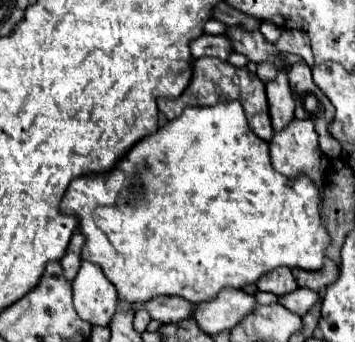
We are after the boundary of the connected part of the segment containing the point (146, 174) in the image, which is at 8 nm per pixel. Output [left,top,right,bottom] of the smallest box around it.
[60,101,328,303]

